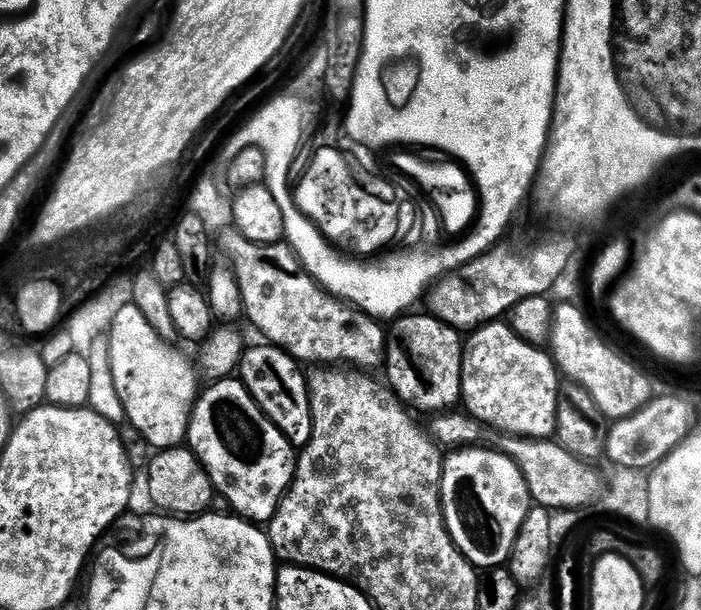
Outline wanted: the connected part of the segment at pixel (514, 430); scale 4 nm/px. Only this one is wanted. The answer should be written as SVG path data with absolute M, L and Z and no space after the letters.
M506 322L484 324L467 337L462 366L462 404L468 414L497 431L527 436L530 440L547 440L556 434L556 411L562 395L561 373L553 357L543 347L523 340Z

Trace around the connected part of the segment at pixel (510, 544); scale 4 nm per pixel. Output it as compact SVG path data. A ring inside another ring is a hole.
M469 446L453 451L444 461L444 477L440 483L440 504L450 517L446 524L448 532L456 543L456 549L480 570L507 565L518 538L518 530L522 530L522 522L526 522L530 507L530 493L518 466L503 452L489 448Z

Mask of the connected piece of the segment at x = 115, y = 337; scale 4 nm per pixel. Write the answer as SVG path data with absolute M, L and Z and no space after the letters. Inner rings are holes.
M131 302L117 307L106 343L116 396L137 434L156 450L181 447L188 439L188 423L198 399L198 372L193 361L191 364L177 345L162 342L158 330L146 322L142 310Z

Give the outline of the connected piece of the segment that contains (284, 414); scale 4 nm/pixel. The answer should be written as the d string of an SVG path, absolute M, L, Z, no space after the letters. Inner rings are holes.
M260 342L257 348L249 347L245 351L244 357L240 360L238 376L248 387L250 394L258 402L258 406L274 422L274 426L278 426L278 430L282 430L282 434L286 434L292 447L297 450L305 448L310 442L312 433L312 403L308 397L308 378L305 369L298 361L288 355L284 349L276 347L275 344Z

